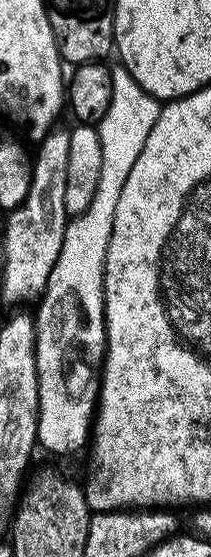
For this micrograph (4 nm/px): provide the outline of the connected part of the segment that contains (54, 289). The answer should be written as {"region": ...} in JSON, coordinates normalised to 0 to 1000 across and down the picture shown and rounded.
{"region":[[[550,115],[550,120],[531,118],[521,127],[531,163],[521,165],[517,192],[502,194],[498,205],[450,228],[483,269],[464,341],[445,345],[422,372],[308,404],[303,422],[294,424],[294,452],[275,452],[275,467],[256,467],[237,503],[166,551],[175,557],[161,557],[180,718],[190,720],[171,790],[190,808],[232,808],[246,815],[341,815],[355,808],[389,806],[393,801],[403,806],[427,794],[445,745],[464,736],[474,682],[502,627],[493,603],[493,469],[531,422],[540,381],[559,373],[559,352],[578,352],[597,316],[616,316],[616,302],[635,302],[630,289],[654,287],[654,280],[692,259],[692,244],[711,244],[711,230],[730,230],[730,223],[758,206],[763,185],[673,160],[654,144],[635,144],[635,136],[616,136],[616,129],[583,115]]]}

